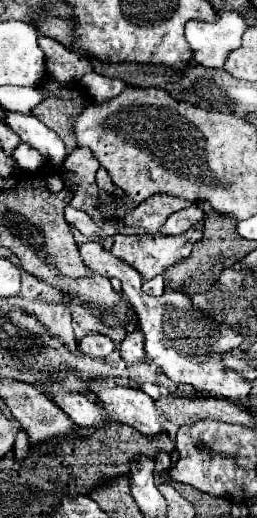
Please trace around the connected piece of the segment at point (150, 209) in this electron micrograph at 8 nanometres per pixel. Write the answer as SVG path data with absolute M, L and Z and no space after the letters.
M153 194L133 210L125 214L125 224L127 226L141 226L149 234L157 234L157 230L165 224L169 214L177 212L192 205L190 201L169 194Z

